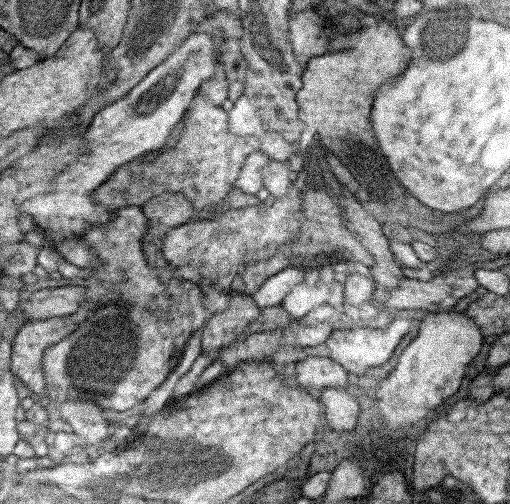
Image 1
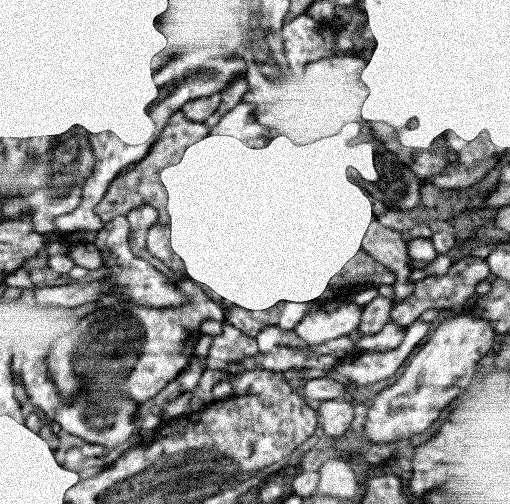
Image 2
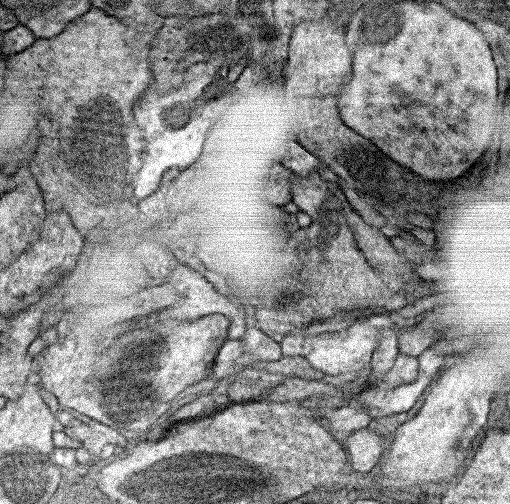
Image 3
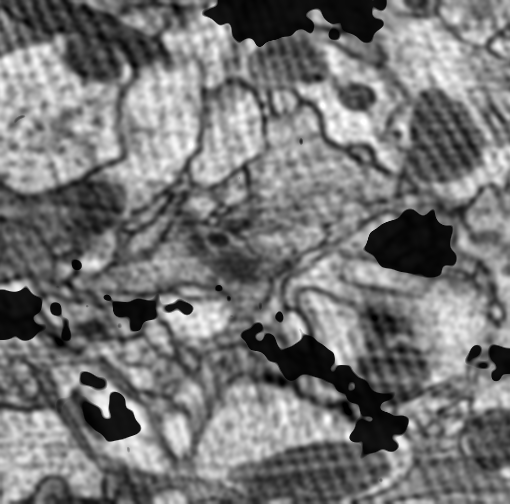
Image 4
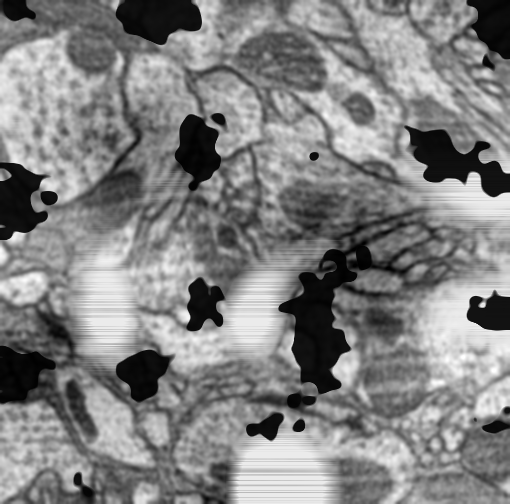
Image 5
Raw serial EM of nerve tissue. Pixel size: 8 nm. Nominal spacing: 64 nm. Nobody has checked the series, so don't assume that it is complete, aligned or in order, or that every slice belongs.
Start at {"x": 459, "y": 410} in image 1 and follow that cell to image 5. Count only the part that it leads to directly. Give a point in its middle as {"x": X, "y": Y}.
{"x": 20, "y": 438}

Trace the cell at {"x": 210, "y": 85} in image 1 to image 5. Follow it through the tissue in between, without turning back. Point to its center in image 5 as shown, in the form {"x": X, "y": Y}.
{"x": 287, "y": 107}

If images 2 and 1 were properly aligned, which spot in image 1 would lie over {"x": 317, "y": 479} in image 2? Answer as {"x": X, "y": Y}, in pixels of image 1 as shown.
{"x": 332, "y": 480}

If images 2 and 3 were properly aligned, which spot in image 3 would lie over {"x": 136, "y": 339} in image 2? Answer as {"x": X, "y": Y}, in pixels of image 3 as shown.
{"x": 163, "y": 350}

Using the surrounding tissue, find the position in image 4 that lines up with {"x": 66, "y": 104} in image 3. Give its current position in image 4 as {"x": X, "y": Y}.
{"x": 468, "y": 102}

